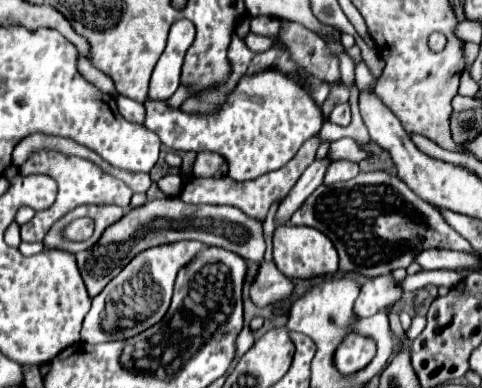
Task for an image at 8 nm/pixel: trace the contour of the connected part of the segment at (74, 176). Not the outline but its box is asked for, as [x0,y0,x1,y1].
[20,152,132,242]

